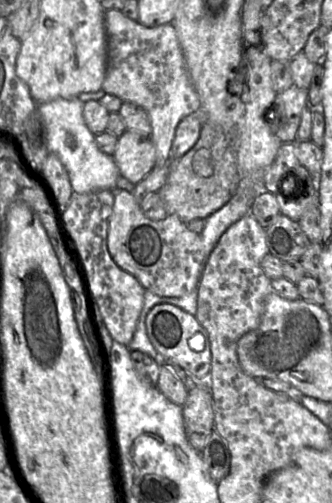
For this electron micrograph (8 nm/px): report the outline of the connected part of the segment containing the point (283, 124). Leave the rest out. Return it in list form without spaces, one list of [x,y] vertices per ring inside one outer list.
[[[294,84],[276,95],[266,112],[266,122],[283,143],[297,141],[301,115],[307,106],[308,90]]]

